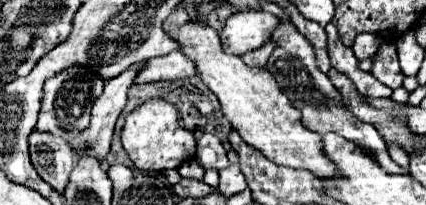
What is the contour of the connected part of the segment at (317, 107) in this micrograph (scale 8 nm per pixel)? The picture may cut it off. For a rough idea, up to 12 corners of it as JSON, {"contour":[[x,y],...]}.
{"contour":[[281,21],[267,69],[315,133],[333,131],[371,151],[381,169],[397,165],[373,125],[359,121],[313,45]]}

